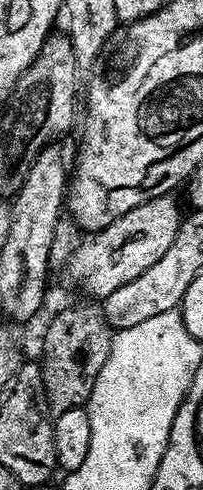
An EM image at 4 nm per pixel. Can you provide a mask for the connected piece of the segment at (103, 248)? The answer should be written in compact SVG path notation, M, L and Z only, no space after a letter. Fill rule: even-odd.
M174 194L158 195L155 199L137 205L137 209L129 209L117 221L94 232L80 242L73 257L68 261L65 274L71 279L83 279L83 287L96 300L107 298L113 289L121 289L133 277L141 277L149 265L157 265L161 257L165 257L169 247L181 230L181 215L175 204Z

